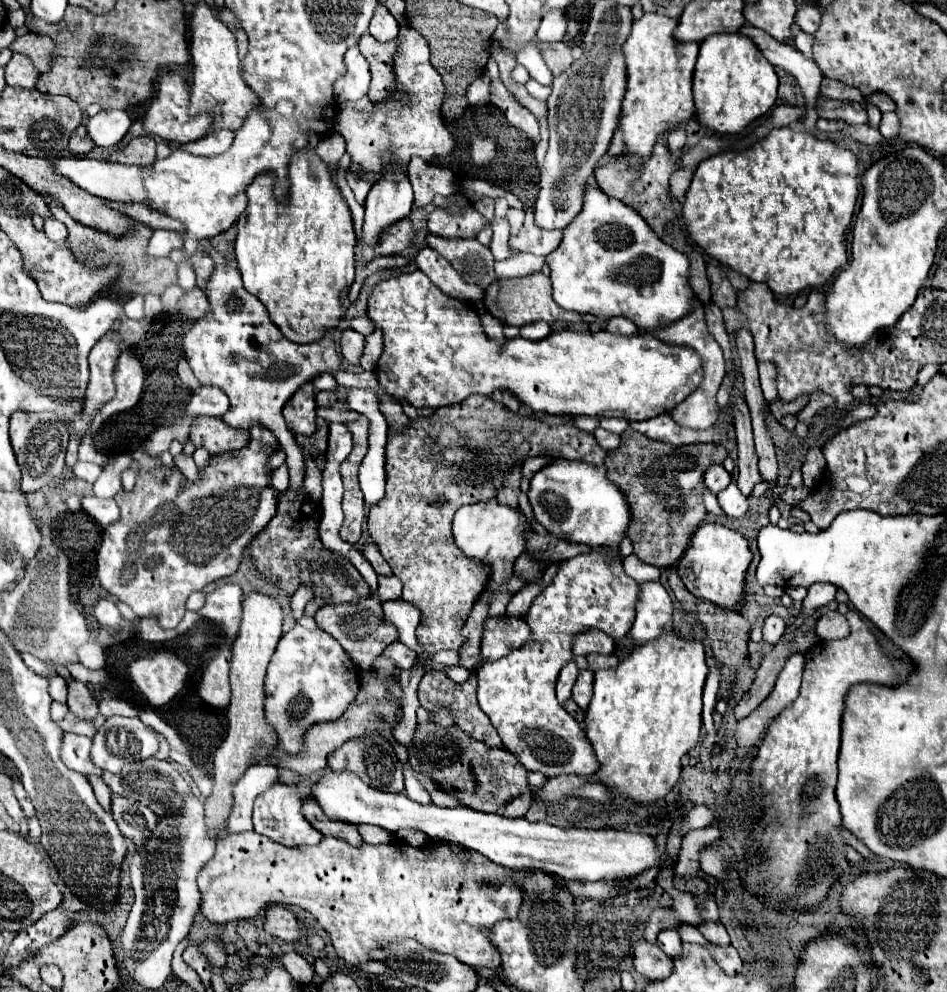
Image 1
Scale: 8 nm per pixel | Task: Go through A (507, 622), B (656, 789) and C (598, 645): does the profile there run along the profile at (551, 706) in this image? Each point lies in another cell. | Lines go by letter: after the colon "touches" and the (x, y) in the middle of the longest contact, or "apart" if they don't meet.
A: touches (520, 647)
B: touches (593, 752)
C: touches (588, 631)

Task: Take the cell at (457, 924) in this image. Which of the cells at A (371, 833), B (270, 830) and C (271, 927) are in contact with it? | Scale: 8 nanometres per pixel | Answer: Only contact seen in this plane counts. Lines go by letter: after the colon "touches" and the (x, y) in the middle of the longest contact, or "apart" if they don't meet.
A: touches (378, 843)
B: touches (261, 834)
C: touches (273, 904)

